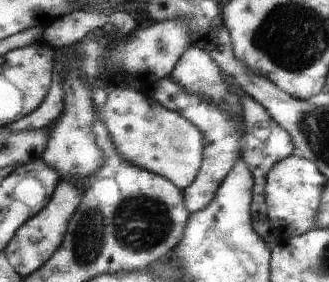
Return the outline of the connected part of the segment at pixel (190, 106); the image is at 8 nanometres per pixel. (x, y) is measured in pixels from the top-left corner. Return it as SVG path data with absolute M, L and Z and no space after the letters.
M170 76L154 83L146 83L142 92L165 108L179 113L179 116L186 117L191 124L195 124L199 128L199 132L202 132L206 142L205 158L201 170L198 172L198 178L184 193L186 207L190 214L205 210L210 206L211 200L218 194L219 187L225 182L226 176L230 174L241 157L243 143L241 142L241 134L239 134L239 124L233 120L231 114L221 110L217 104L213 104L213 102L209 102L209 100L197 96L197 94L191 94L189 90L185 90L181 84L177 84Z

